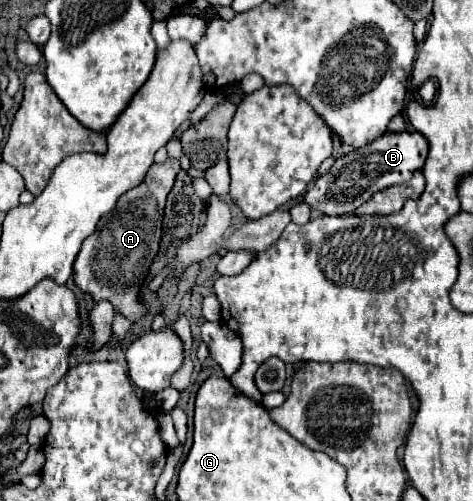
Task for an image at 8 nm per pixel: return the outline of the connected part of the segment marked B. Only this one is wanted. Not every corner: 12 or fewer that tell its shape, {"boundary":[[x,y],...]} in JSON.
{"boundary":[[385,133],[337,157],[301,199],[349,215],[423,167],[419,133]]}

